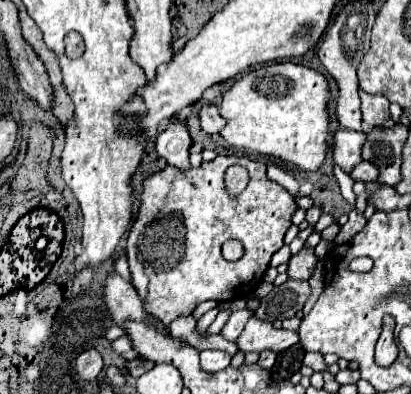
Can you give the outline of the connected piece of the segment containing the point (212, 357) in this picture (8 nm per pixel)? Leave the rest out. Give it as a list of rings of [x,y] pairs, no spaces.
[[[200,351],[200,365],[208,373],[222,371],[230,365],[230,359],[232,355],[228,355],[226,351]]]

